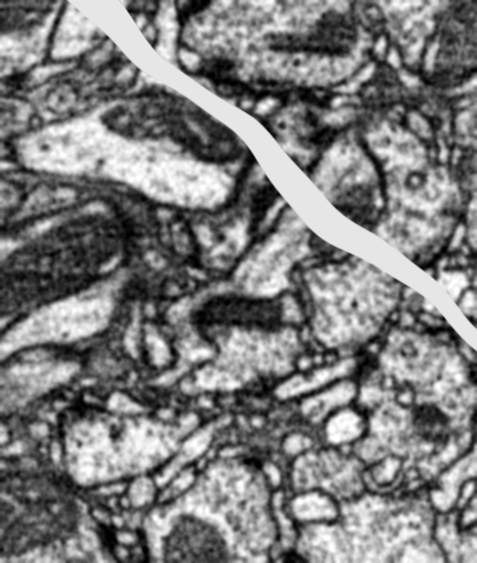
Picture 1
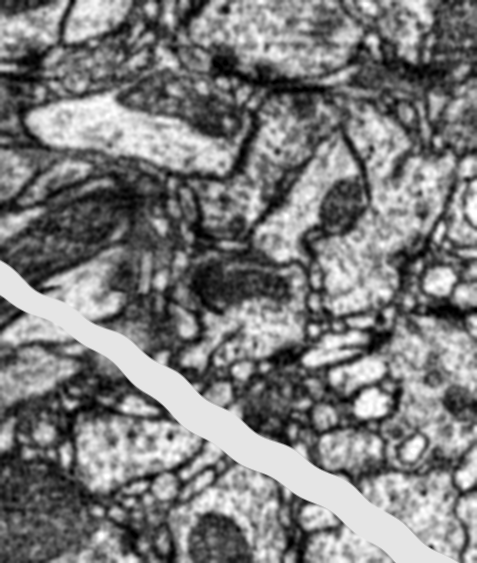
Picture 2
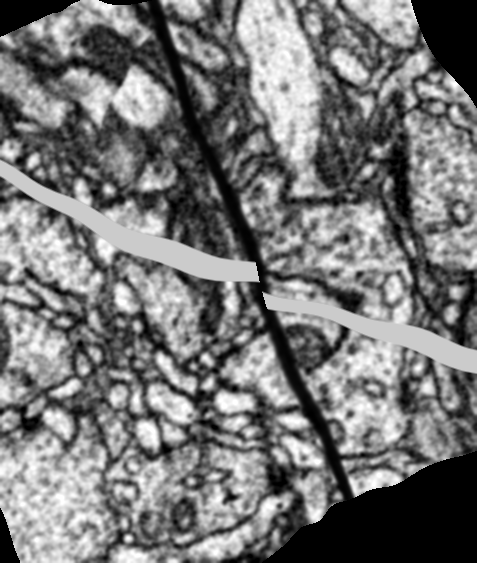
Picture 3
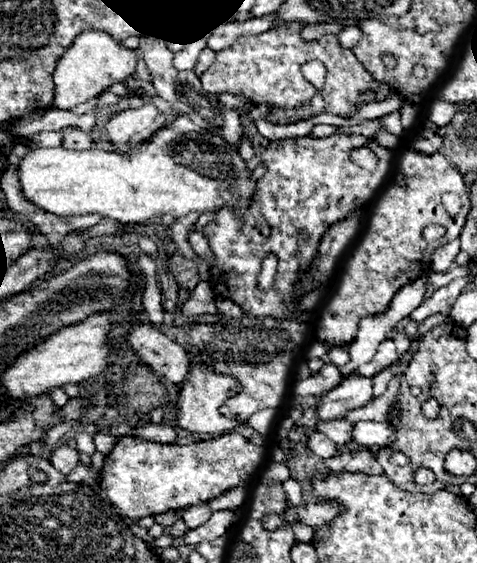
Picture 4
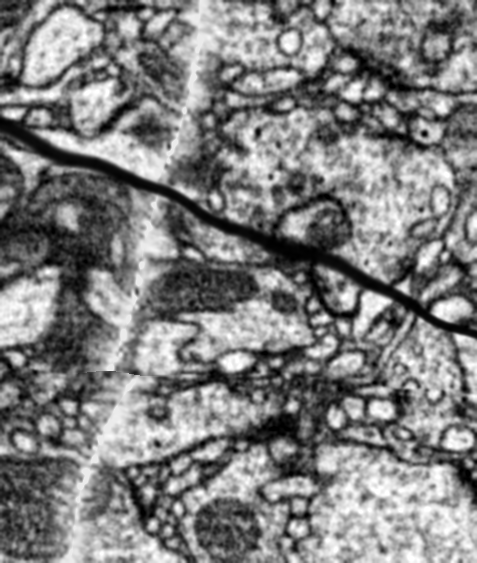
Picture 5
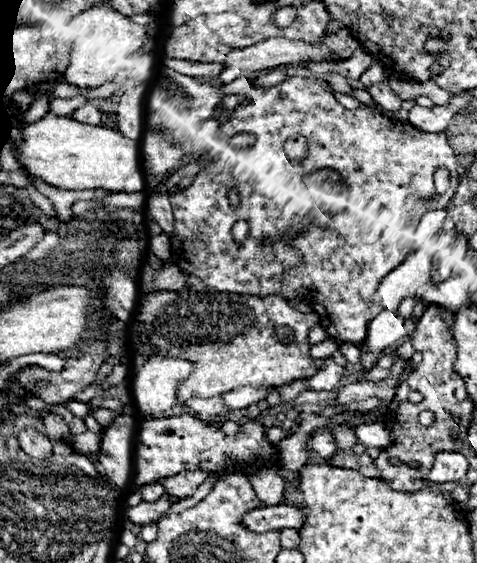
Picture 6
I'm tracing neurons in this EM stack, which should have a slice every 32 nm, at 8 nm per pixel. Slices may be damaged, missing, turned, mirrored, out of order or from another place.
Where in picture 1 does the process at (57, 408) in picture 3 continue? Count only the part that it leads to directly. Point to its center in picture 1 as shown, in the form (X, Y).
(314, 506)

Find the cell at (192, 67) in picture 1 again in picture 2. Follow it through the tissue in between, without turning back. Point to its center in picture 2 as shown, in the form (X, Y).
(194, 56)

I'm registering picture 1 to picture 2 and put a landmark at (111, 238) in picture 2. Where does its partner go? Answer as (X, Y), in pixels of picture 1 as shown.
(98, 269)

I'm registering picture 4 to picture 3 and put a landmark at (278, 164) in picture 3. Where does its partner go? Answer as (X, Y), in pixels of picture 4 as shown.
(207, 221)

